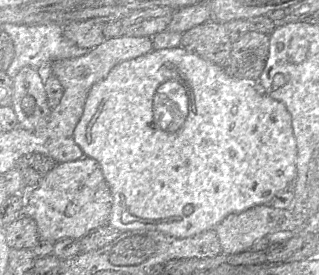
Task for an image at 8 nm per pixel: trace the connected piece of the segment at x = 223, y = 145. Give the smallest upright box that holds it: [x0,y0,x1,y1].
[74,46,297,238]

